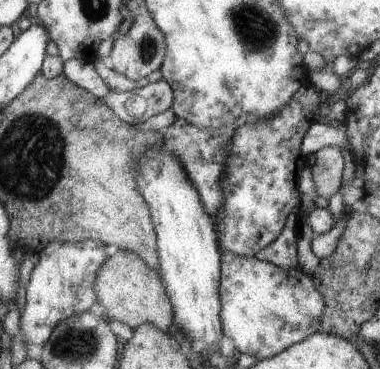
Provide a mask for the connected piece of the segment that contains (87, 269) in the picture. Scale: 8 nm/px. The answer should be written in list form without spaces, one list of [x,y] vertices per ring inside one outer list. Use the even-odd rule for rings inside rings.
[[[84,240],[77,243],[53,241],[41,251],[41,259],[27,283],[27,301],[19,319],[17,337],[21,337],[21,343],[27,348],[45,345],[55,325],[83,311],[91,311],[97,318],[106,317],[105,309],[97,303],[93,285],[111,250],[103,243]]]

